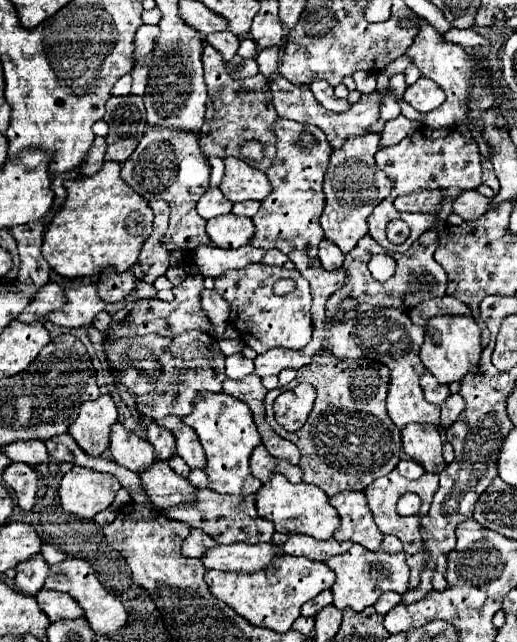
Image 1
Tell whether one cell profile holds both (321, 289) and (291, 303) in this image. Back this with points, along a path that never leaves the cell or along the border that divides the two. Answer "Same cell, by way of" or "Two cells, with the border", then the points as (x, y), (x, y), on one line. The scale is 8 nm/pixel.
Two cells, with the border (266, 352), (274, 348), (302, 349), (311, 342), (313, 336), (311, 317), (313, 298), (311, 288), (308, 280), (295, 269)

